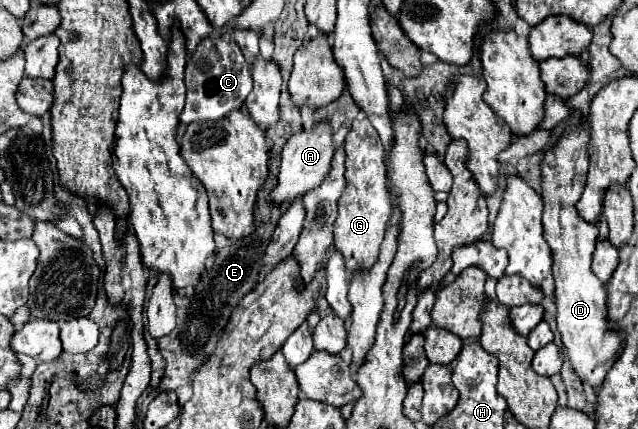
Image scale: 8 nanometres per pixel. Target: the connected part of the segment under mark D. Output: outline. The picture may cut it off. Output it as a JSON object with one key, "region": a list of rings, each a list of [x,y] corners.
{"region":[[[567,126],[563,130],[563,136],[559,142],[545,150],[541,160],[541,198],[543,198],[543,236],[553,252],[553,278],[555,278],[555,304],[557,304],[557,330],[561,334],[561,342],[569,352],[571,364],[577,372],[577,376],[587,382],[591,388],[599,388],[601,380],[609,372],[609,368],[615,364],[615,358],[621,354],[621,336],[617,330],[609,328],[609,322],[605,320],[605,284],[597,280],[597,276],[591,270],[591,256],[597,242],[597,226],[591,222],[585,222],[575,204],[581,198],[581,192],[585,188],[587,180],[587,168],[589,168],[589,130],[579,126]]]}

